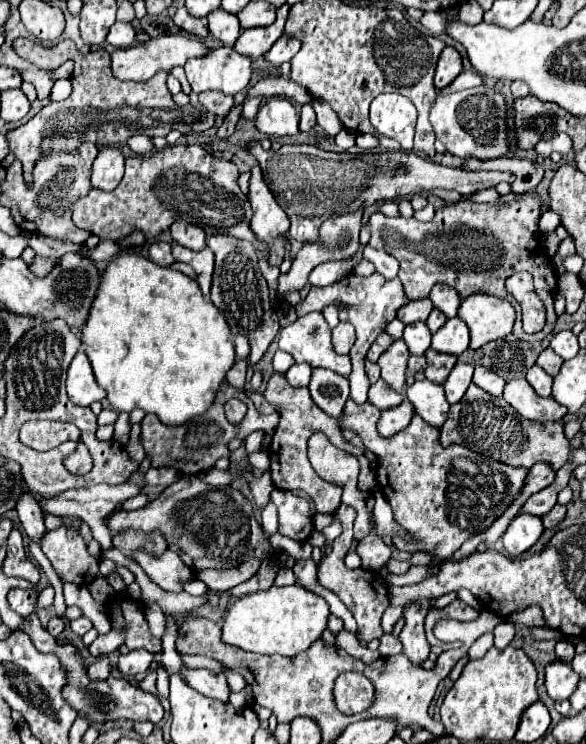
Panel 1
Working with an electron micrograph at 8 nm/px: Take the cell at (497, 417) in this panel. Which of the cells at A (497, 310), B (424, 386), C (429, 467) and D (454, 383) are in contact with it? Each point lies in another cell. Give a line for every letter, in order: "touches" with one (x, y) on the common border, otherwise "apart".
A: apart
B: touches (447, 417)
C: touches (479, 452)
D: touches (462, 396)

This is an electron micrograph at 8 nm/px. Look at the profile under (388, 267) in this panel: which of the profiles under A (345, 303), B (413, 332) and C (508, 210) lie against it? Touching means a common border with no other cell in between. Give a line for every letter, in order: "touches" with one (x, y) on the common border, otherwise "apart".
A: touches (385, 277)
B: apart
C: touches (388, 253)

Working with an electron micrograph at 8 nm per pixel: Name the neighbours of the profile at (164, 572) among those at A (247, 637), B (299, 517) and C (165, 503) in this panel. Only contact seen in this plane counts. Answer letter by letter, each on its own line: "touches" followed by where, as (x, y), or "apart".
A: apart
B: apart
C: touches (182, 560)

